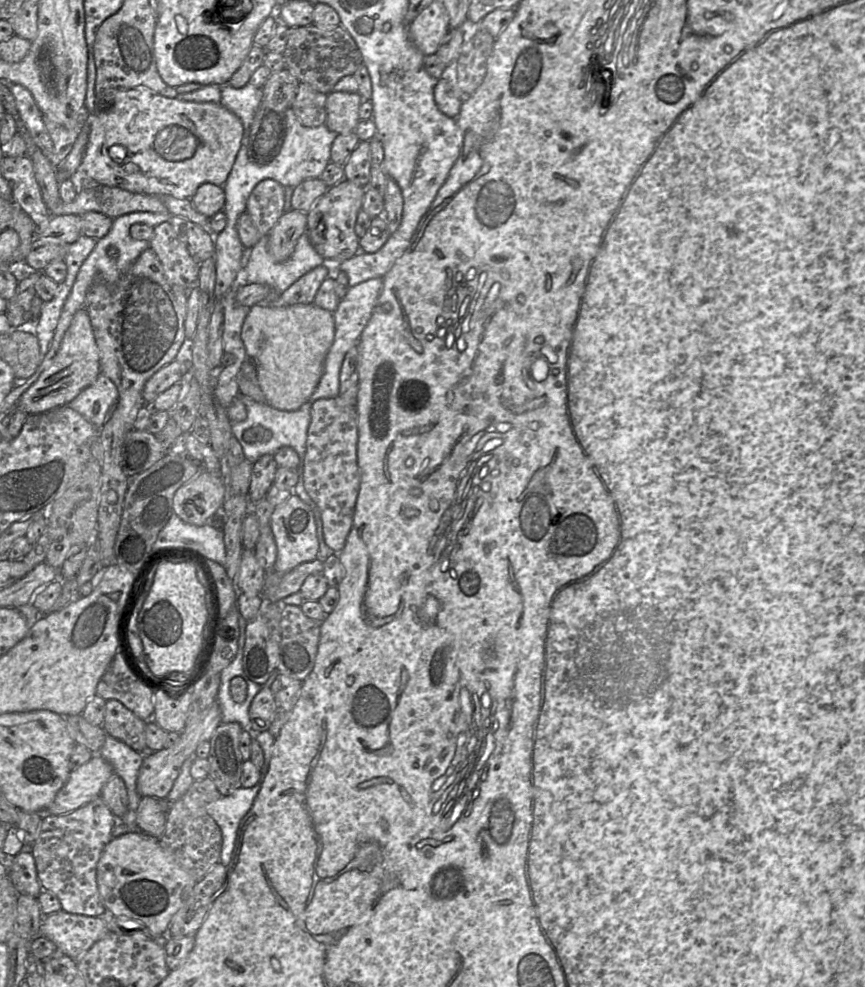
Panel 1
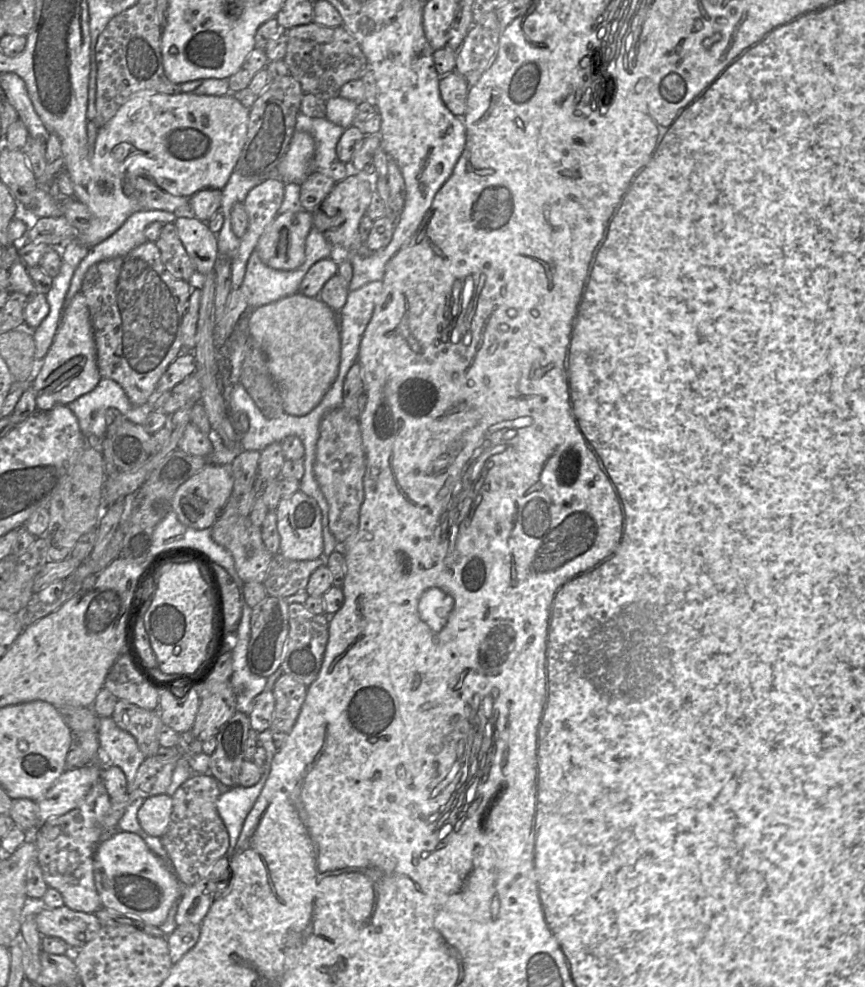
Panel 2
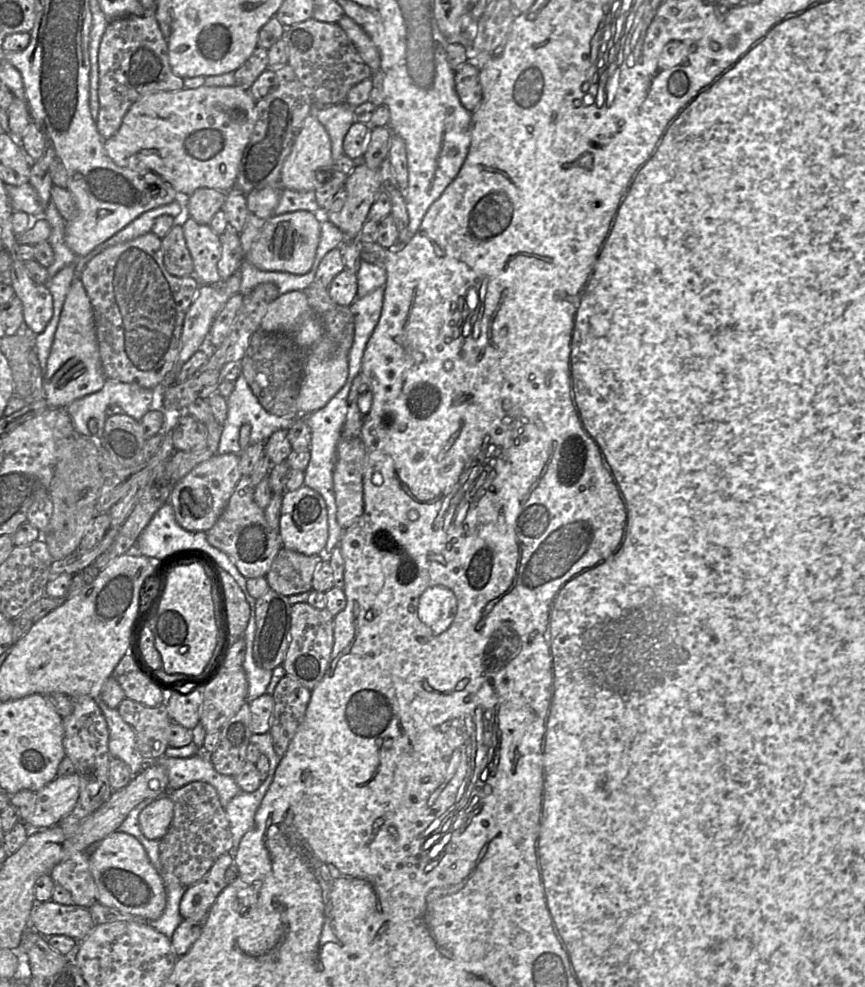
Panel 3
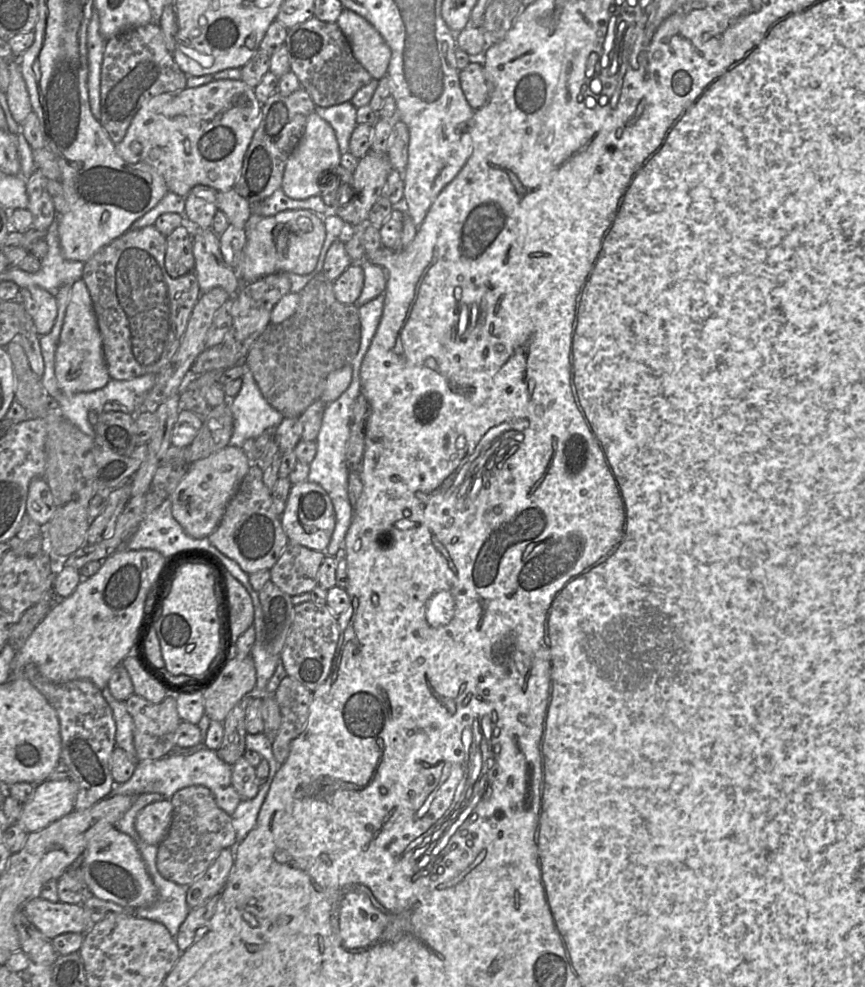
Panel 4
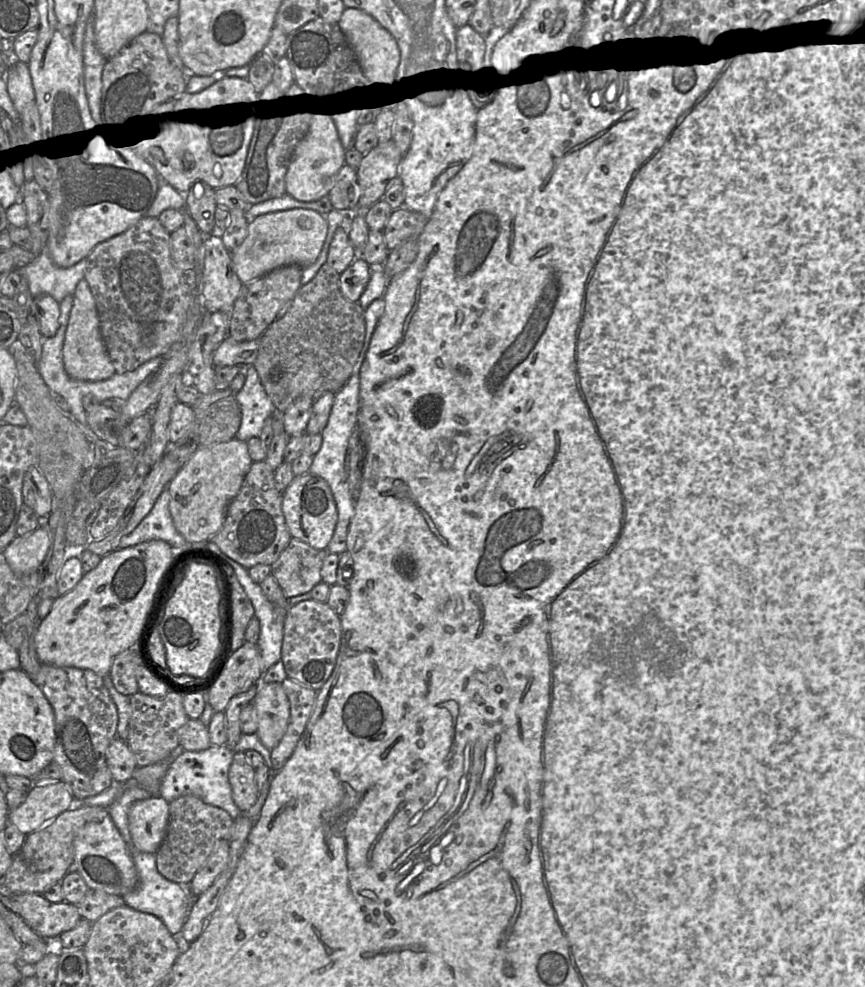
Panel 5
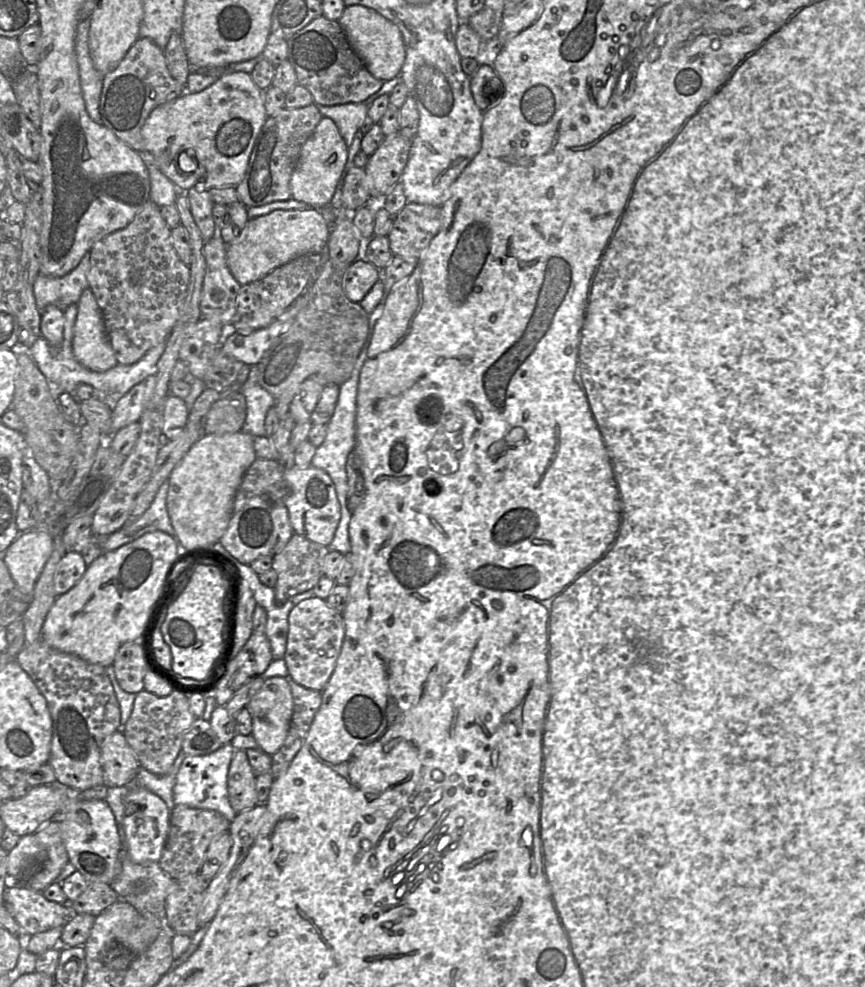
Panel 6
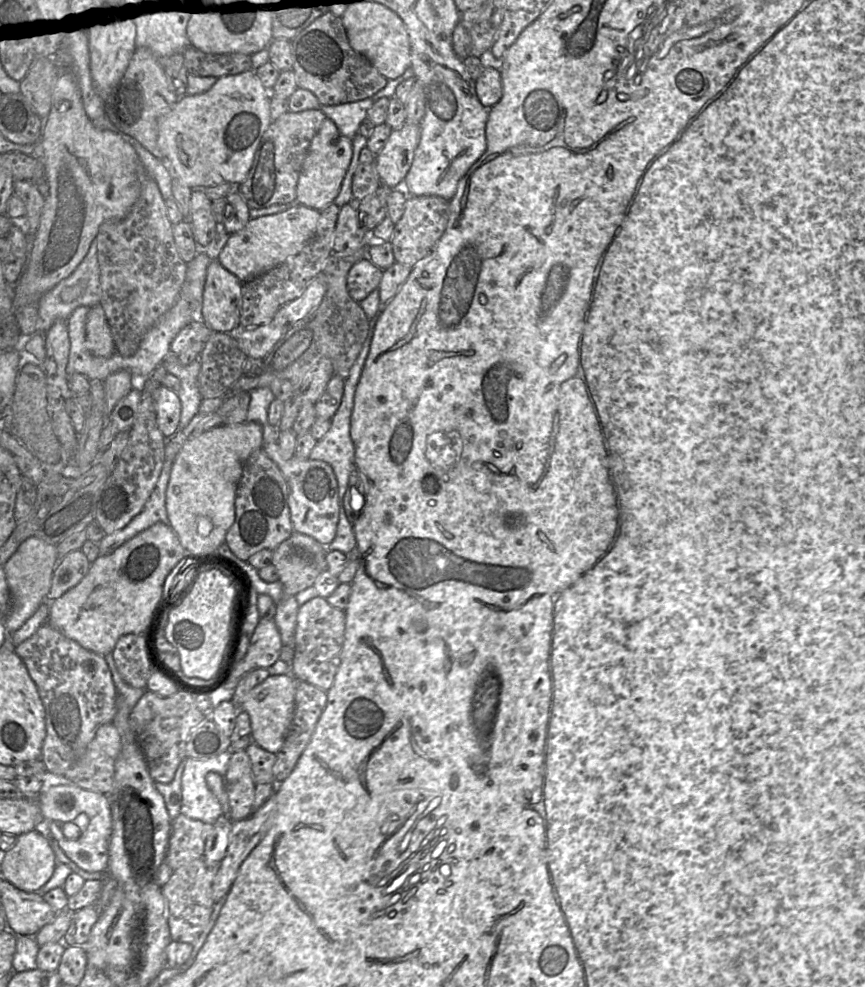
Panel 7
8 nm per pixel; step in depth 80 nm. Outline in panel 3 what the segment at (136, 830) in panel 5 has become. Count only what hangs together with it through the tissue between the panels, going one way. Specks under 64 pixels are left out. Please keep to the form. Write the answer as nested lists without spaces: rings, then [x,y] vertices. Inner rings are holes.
[[[168,795],[154,799],[139,814],[142,833],[152,840],[161,840],[173,819],[174,803]]]

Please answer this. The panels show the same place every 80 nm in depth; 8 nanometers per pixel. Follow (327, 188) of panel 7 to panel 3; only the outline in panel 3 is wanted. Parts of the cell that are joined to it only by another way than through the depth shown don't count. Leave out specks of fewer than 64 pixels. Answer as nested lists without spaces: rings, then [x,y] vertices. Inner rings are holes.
[[[309,114],[283,163],[280,185],[299,192],[314,191],[318,172],[324,168],[333,171],[333,164],[330,137],[318,119]]]

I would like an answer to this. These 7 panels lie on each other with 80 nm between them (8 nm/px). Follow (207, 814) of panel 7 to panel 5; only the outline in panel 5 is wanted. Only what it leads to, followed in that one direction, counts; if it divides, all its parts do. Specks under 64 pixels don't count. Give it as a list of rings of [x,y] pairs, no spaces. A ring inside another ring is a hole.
[[[211,746],[202,751],[183,751],[169,766],[162,779],[158,795],[169,804],[183,795],[194,795],[206,804],[225,810],[235,820],[242,814],[232,798],[228,778],[234,751],[227,746]]]

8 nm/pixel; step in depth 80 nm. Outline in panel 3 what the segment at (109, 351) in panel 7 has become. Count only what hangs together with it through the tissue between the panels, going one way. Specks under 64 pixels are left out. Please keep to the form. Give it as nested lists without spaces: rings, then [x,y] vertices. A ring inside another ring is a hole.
[[[81,279],[73,280],[60,314],[43,375],[45,399],[49,408],[66,408],[74,400],[99,391],[106,379],[99,354],[91,302]]]

